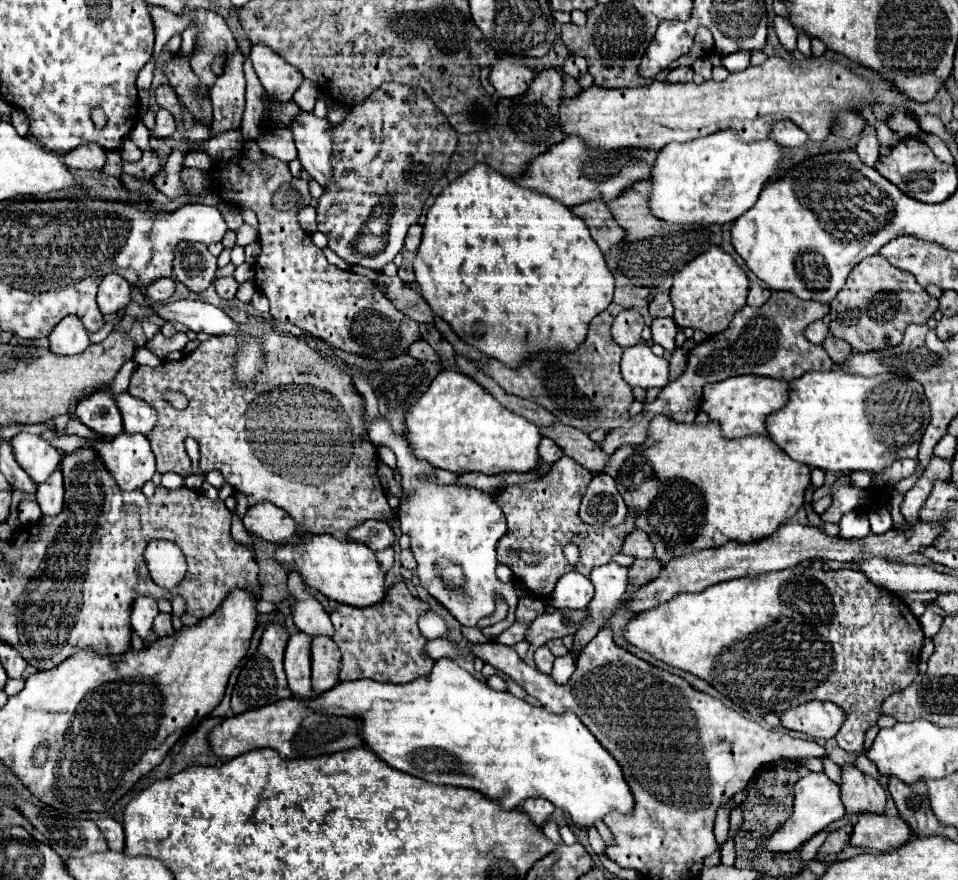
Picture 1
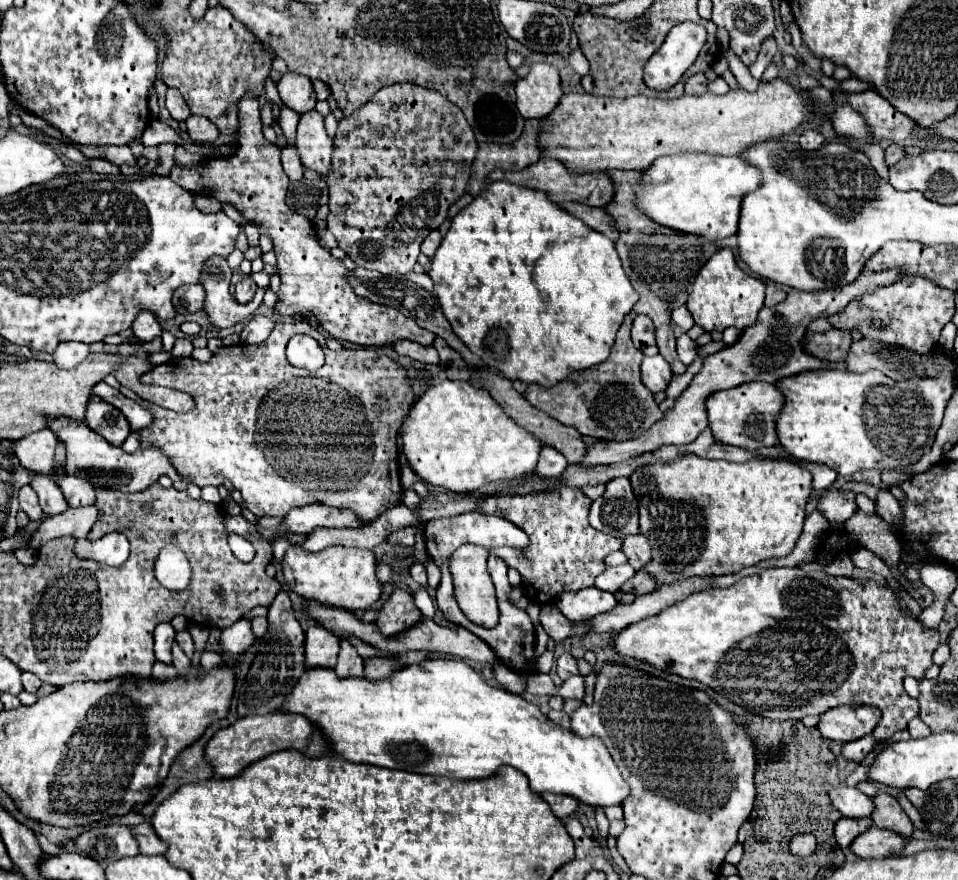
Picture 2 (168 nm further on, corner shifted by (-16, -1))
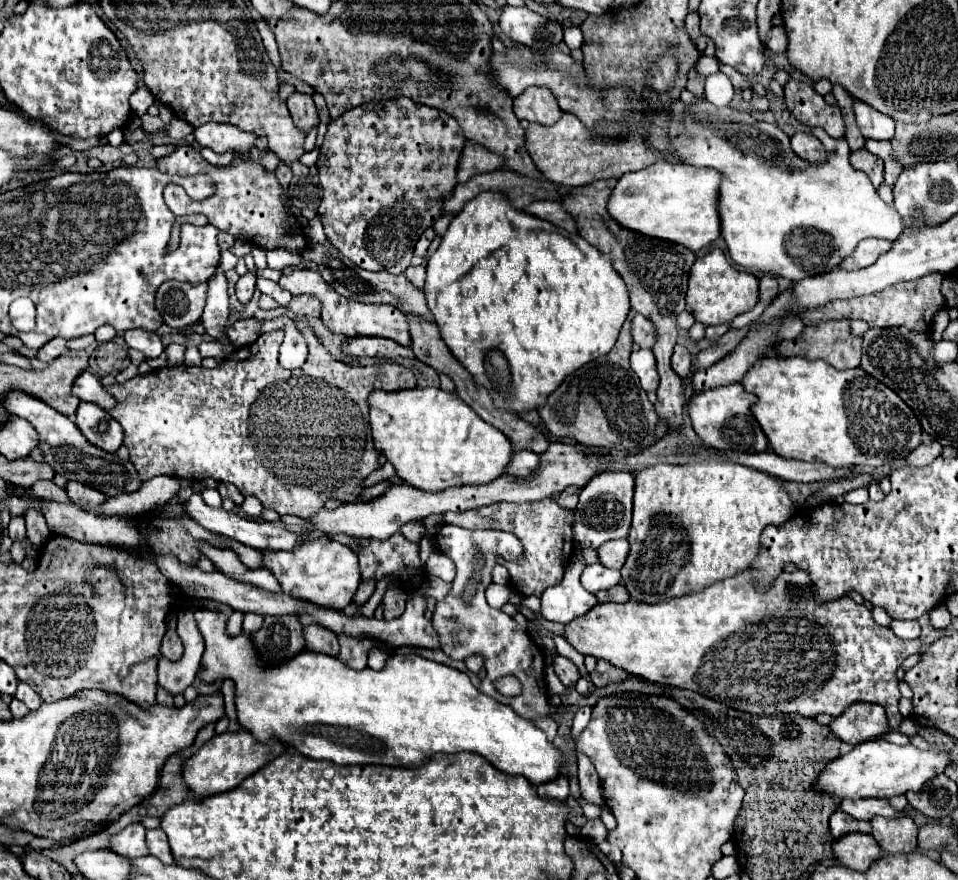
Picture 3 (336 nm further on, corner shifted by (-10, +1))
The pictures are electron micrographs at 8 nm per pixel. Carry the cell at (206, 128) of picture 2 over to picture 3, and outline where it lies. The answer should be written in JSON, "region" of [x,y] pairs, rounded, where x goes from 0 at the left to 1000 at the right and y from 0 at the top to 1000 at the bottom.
{"region":[[[215,139],[203,148],[203,157],[209,166],[221,168],[223,173],[236,173],[240,168],[244,173],[255,175],[265,166],[269,155],[255,150],[255,148],[248,148],[240,141]]]}

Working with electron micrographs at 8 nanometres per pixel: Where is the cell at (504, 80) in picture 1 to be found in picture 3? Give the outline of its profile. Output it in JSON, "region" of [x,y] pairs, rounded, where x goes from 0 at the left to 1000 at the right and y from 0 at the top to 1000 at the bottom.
{"region":[[[553,98],[543,109],[537,111],[537,130],[543,136],[562,139],[574,143],[585,132],[585,120],[580,109],[568,98]]]}

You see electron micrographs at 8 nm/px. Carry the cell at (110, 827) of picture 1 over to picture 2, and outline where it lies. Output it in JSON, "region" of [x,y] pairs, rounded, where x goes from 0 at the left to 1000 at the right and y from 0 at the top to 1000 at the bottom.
{"region":[[[146,936],[146,939],[140,939],[138,943],[146,959],[148,970],[173,970],[175,959],[165,952],[165,948],[159,943],[159,936]]]}

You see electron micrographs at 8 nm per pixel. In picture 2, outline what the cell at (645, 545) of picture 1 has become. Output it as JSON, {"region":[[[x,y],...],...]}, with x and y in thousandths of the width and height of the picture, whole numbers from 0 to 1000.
{"region":[[[662,607],[662,609],[649,611],[647,625],[653,630],[656,641],[662,648],[670,648],[678,639],[678,618],[672,607]]]}

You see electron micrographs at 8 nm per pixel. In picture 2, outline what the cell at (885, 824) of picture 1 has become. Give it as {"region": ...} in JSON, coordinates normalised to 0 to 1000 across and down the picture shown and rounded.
{"region":[[[910,939],[902,948],[891,952],[887,966],[900,977],[912,977],[912,975],[925,975],[925,973],[939,970],[944,959],[946,955],[939,948]]]}

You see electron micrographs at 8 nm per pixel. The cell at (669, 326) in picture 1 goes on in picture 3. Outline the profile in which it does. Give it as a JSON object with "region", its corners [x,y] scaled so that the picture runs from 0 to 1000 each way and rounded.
{"region":[[[706,391],[704,393],[704,402],[701,402],[701,418],[708,427],[716,427],[720,423],[720,400],[716,393]]]}

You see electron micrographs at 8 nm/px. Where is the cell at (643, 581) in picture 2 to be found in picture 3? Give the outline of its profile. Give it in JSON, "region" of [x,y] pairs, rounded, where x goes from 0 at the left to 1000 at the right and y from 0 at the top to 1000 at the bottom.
{"region":[[[643,664],[635,670],[628,670],[622,677],[624,677],[624,684],[656,684],[658,682],[658,675],[653,673],[653,668],[649,664]]]}

